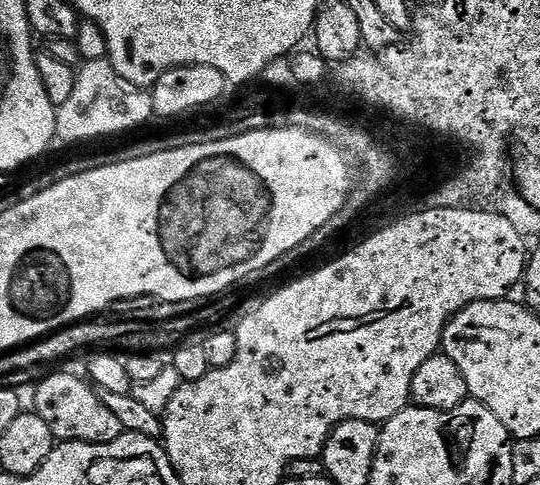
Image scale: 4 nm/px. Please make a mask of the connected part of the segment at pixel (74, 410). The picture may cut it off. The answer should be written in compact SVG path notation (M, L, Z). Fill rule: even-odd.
M53 373L50 377L45 377L37 385L37 390L33 393L32 412L47 423L51 429L54 442L62 441L82 441L92 445L106 445L115 439L119 439L123 432L119 419L108 409L107 403L103 403L100 392L84 376L76 377L73 373Z

